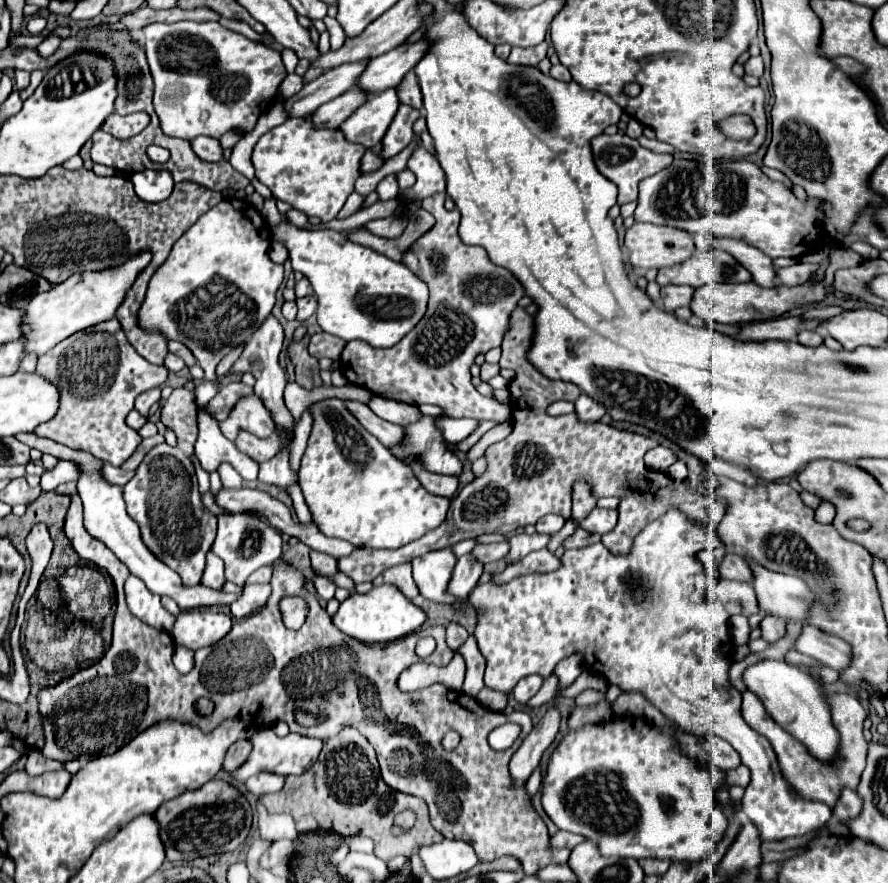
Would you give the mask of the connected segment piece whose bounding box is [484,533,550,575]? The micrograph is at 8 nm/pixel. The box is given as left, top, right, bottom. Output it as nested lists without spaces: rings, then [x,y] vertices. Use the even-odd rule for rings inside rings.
[[[516,533],[516,535],[512,535],[512,537],[508,539],[508,545],[510,545],[508,555],[504,555],[502,559],[498,559],[498,561],[494,561],[494,563],[484,565],[484,573],[498,575],[498,573],[502,573],[508,565],[520,563],[528,553],[540,551],[540,549],[544,549],[548,543],[550,543],[550,535],[540,535],[540,533],[526,535],[526,533]]]

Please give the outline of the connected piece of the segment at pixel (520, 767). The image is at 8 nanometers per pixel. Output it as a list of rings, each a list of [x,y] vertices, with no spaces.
[[[550,709],[544,715],[544,719],[532,729],[532,733],[522,741],[522,745],[510,759],[512,789],[520,789],[526,785],[530,775],[536,771],[542,753],[556,739],[558,725],[560,725],[560,713],[556,709]]]

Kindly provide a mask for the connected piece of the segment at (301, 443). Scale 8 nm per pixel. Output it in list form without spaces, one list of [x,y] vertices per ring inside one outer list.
[[[306,412],[302,414],[299,422],[296,424],[295,437],[290,448],[290,466],[294,471],[298,471],[300,468],[301,458],[307,446],[312,424],[312,416]]]

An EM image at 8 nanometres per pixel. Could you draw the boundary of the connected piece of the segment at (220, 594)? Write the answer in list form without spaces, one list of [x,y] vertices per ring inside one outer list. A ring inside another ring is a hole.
[[[20,433],[20,435],[16,435],[16,439],[20,439],[22,443],[26,443],[28,447],[40,449],[42,453],[50,453],[50,455],[62,457],[62,459],[74,459],[74,461],[80,463],[82,477],[78,481],[78,495],[80,495],[80,499],[84,503],[84,527],[86,527],[86,531],[90,535],[94,535],[96,539],[100,539],[102,543],[106,543],[106,547],[112,549],[114,555],[128,565],[130,573],[136,575],[136,577],[140,577],[152,593],[172,597],[180,605],[182,611],[198,609],[198,607],[212,607],[212,605],[230,605],[236,599],[240,599],[242,593],[224,593],[224,591],[206,587],[202,583],[198,583],[194,587],[188,587],[188,585],[182,583],[182,579],[180,579],[180,575],[176,575],[176,571],[172,571],[166,563],[162,563],[160,559],[156,559],[148,551],[148,547],[144,547],[144,543],[140,539],[138,525],[126,513],[126,507],[124,507],[124,501],[122,501],[122,489],[116,487],[116,485],[106,483],[100,477],[100,461],[94,455],[88,455],[84,451],[74,451],[70,447],[64,447],[64,445],[60,445],[56,441],[38,437],[34,433]]]

